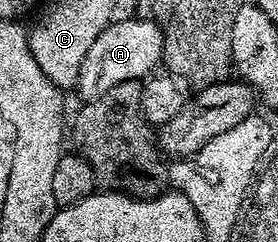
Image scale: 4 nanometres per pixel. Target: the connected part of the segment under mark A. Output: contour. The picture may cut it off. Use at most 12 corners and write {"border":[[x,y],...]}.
{"border":[[148,17],[111,22],[86,52],[81,100],[151,76],[164,34]]}

